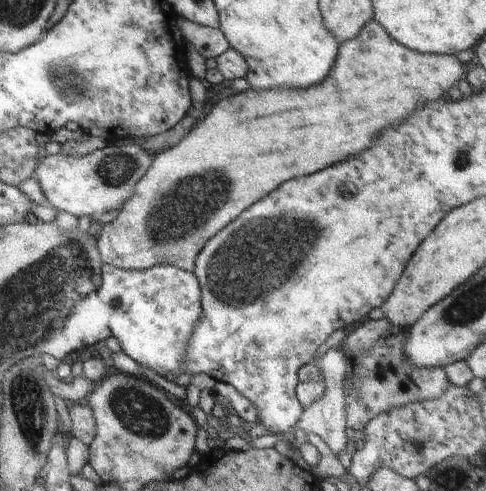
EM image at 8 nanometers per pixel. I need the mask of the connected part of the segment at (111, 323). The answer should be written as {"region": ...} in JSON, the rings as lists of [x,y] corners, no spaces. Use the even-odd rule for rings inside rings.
{"region":[[[104,263],[101,266],[101,277],[97,297],[109,307],[108,326],[111,334],[120,341],[121,350],[138,364],[158,374],[182,371],[183,363],[187,358],[190,336],[198,326],[200,314],[202,314],[200,286],[196,275],[174,265],[121,269]]]}

